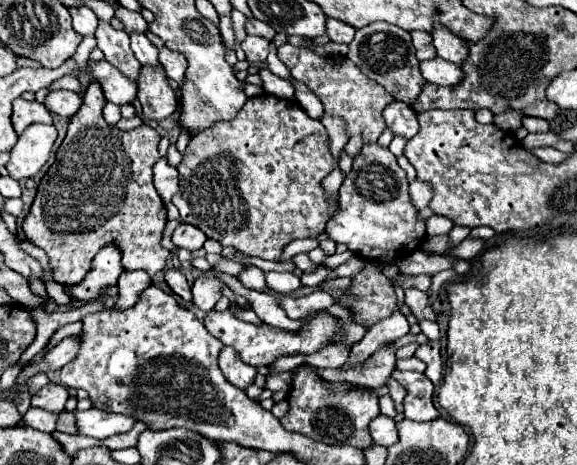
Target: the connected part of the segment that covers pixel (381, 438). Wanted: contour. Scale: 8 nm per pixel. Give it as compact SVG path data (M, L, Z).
M378 414L372 422L370 422L370 436L374 440L374 444L380 446L392 446L398 440L398 430L396 430L396 422L390 416Z

